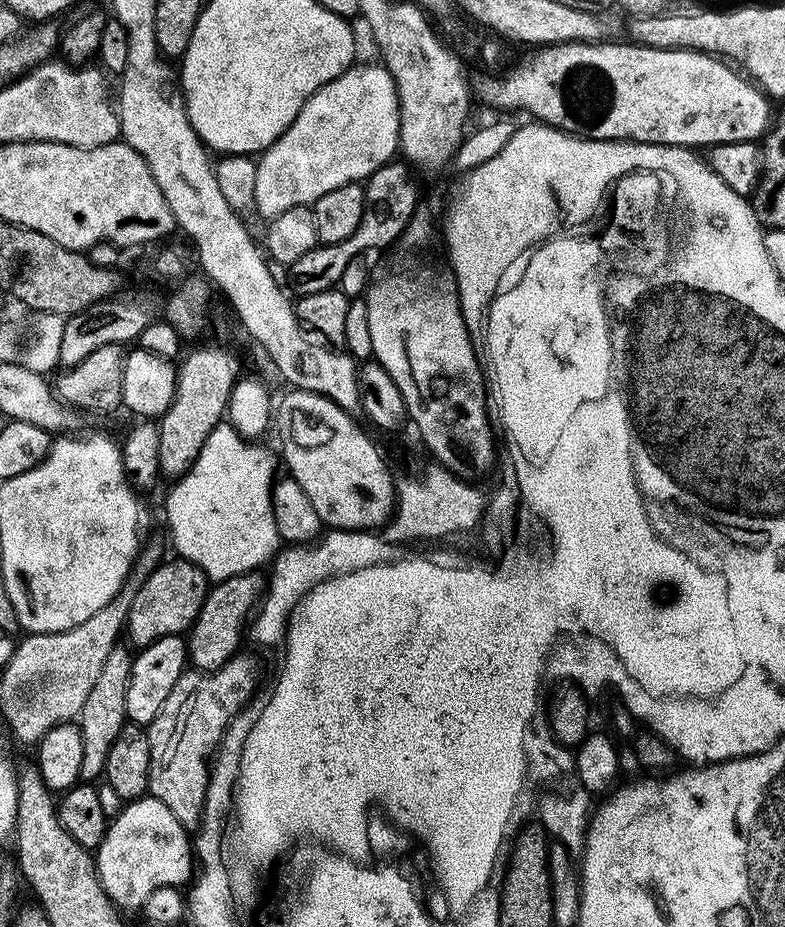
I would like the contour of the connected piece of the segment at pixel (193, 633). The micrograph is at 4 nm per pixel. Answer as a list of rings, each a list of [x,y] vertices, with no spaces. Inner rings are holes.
[[[259,571],[243,572],[209,587],[208,597],[202,602],[202,610],[198,610],[198,618],[186,633],[188,659],[195,671],[217,672],[241,651],[240,643],[243,642],[244,636],[246,640],[250,617],[265,595],[266,580],[260,575]]]

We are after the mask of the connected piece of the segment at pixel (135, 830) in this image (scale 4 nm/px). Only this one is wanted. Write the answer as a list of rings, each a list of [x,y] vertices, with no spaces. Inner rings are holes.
[[[151,794],[141,796],[139,800],[127,801],[121,808],[124,809],[117,816],[111,817],[106,834],[102,838],[99,848],[95,849],[96,873],[106,894],[112,899],[112,903],[116,905],[117,909],[136,908],[136,910],[140,910],[143,909],[144,903],[150,894],[154,893],[154,890],[158,890],[160,887],[179,889],[183,886],[182,884],[187,885],[193,879],[194,844],[190,839],[189,829],[180,824],[178,818],[174,818],[174,814],[170,814],[168,807],[162,806],[162,802],[158,802],[158,798],[154,798]]]

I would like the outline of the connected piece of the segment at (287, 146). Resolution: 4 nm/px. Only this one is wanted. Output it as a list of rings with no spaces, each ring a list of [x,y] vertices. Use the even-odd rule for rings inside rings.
[[[376,64],[353,66],[334,78],[304,103],[298,110],[298,118],[284,133],[265,148],[255,161],[257,182],[254,185],[255,211],[265,218],[282,214],[291,208],[302,208],[316,203],[322,194],[338,190],[338,186],[364,182],[373,172],[379,170],[397,155],[400,142],[400,99],[396,83],[388,69]]]

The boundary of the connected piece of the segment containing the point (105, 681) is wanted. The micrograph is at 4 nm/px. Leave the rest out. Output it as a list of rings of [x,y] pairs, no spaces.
[[[117,646],[110,650],[106,662],[102,665],[102,674],[98,674],[98,682],[90,689],[90,695],[82,705],[78,723],[84,733],[84,757],[80,780],[84,782],[95,781],[106,766],[106,754],[110,754],[110,746],[114,746],[114,738],[118,738],[118,730],[128,720],[126,714],[126,690],[130,682],[133,653],[127,647]]]

